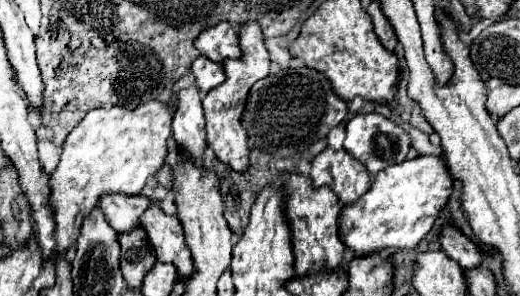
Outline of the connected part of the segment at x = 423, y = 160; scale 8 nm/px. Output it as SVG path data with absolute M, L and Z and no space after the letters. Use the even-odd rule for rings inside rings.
M416 156L412 160L388 166L372 180L370 190L354 204L348 204L340 212L340 240L354 252L356 258L368 256L380 250L404 250L416 248L418 242L430 232L432 222L446 206L452 192L452 178L442 158Z

